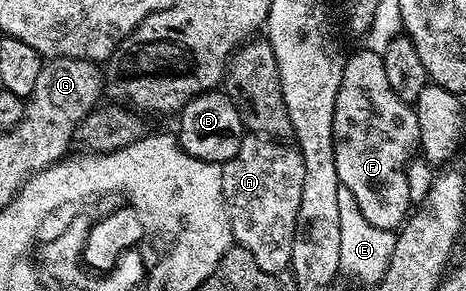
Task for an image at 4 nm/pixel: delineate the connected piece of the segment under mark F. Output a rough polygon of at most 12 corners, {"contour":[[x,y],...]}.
{"contour":[[383,55],[344,61],[334,162],[370,226],[413,205],[415,107]]}

